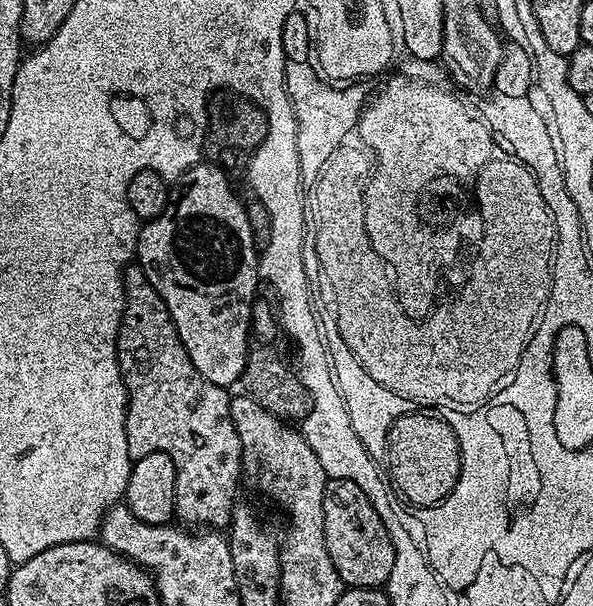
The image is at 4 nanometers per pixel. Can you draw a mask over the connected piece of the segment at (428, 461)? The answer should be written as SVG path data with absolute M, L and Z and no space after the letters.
M408 411L387 432L386 472L392 486L414 507L436 505L453 491L463 466L463 456L453 427L431 411Z

